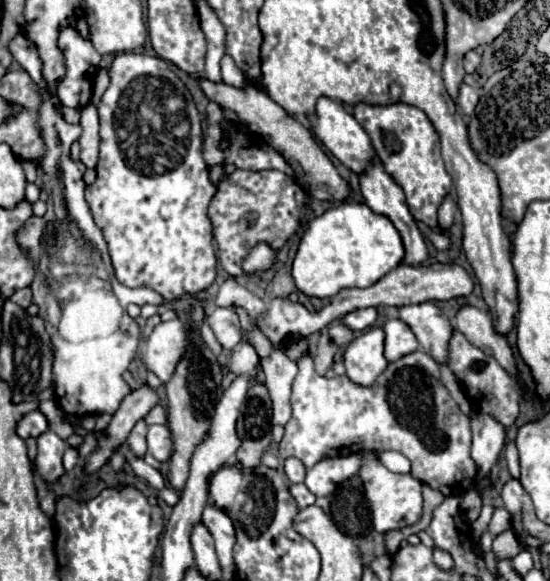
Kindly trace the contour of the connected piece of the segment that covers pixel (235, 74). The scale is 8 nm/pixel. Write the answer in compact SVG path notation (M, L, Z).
M223 55L221 59L221 79L227 85L233 85L237 89L245 89L249 81L245 79L245 73L235 65L235 61L229 55Z

